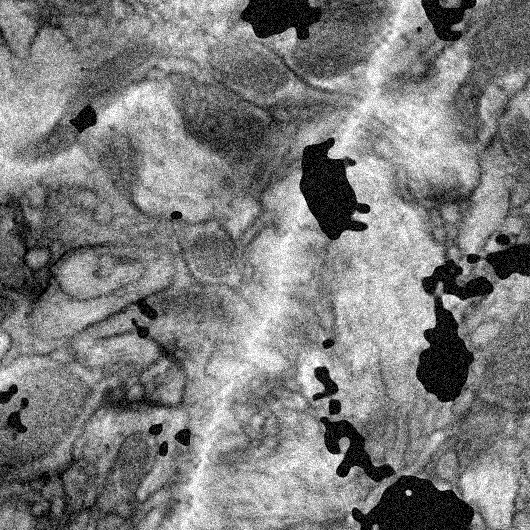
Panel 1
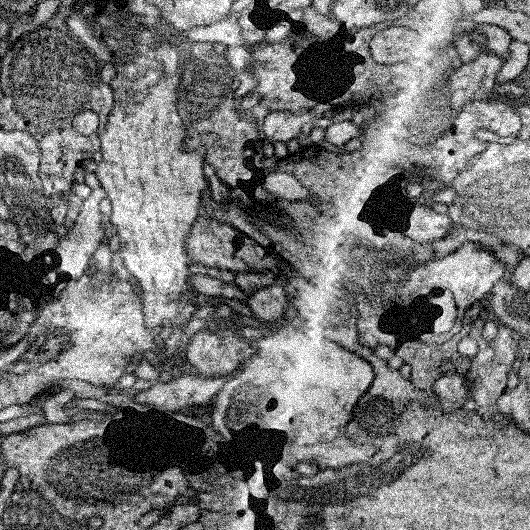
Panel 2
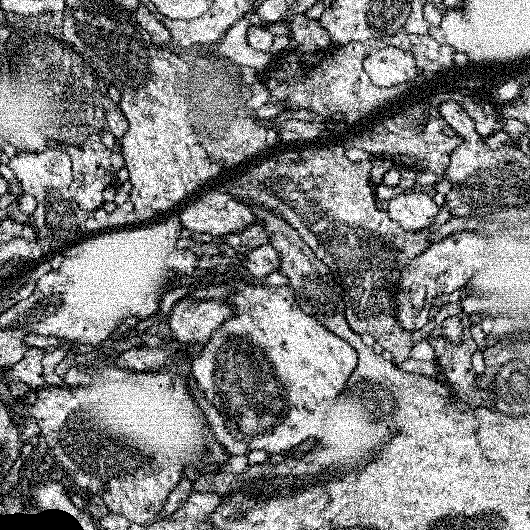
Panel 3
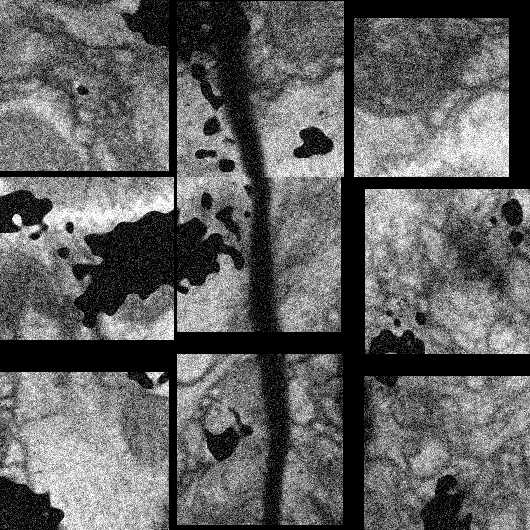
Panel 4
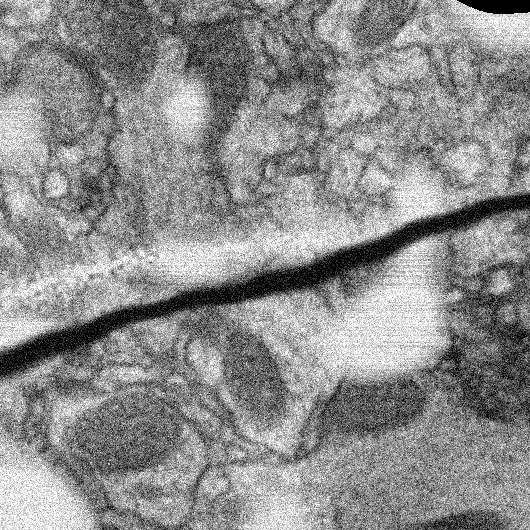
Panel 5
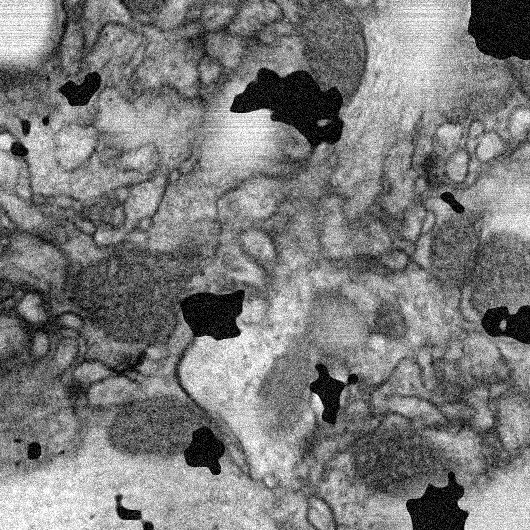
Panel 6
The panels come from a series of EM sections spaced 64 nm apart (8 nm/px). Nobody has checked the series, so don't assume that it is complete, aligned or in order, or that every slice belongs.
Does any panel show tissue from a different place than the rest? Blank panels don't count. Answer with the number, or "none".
none

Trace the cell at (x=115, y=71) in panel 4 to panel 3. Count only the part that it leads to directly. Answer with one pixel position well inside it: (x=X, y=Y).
(x=36, y=341)

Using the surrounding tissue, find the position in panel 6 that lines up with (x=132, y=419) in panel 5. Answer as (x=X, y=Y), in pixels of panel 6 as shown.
(x=399, y=451)

